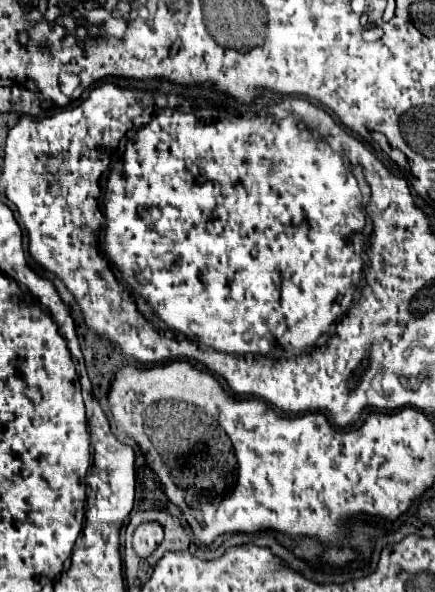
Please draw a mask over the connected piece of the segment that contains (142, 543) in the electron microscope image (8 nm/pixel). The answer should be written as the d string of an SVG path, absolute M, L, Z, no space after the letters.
M143 523L135 529L133 549L139 557L149 557L163 541L163 529L159 523Z

